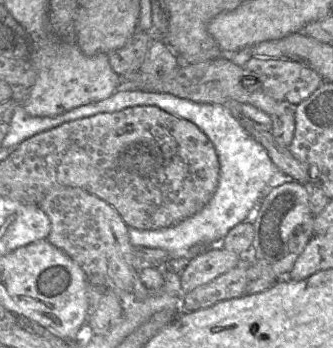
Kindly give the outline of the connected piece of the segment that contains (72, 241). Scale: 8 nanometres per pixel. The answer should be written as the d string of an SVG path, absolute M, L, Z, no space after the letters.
M72 186L53 187L38 204L50 219L51 231L47 240L68 255L78 266L82 268L86 276L102 274L108 284L109 292L115 293L120 302L120 295L133 293L133 286L138 271L132 265L134 246L129 239L129 229L119 213L106 201L88 193L87 191Z

